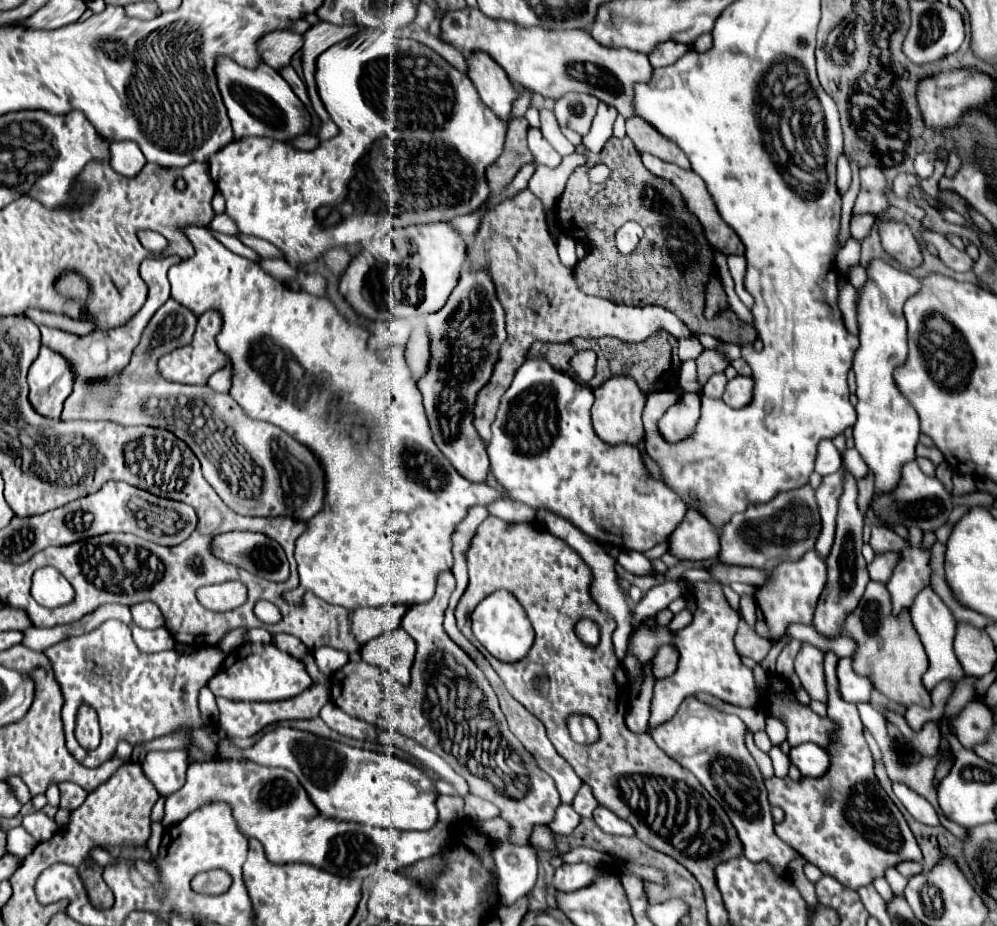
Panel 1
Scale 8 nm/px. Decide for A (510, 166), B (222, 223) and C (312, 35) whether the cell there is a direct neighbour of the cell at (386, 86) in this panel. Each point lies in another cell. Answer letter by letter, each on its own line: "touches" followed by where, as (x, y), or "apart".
A: touches (495, 160)
B: touches (232, 221)
C: touches (330, 46)

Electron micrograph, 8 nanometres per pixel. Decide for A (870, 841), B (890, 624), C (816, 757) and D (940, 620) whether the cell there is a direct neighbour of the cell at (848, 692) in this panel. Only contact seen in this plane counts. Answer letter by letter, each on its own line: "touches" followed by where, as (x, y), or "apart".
A: touches (837, 686)
B: touches (860, 673)
C: apart
D: apart

